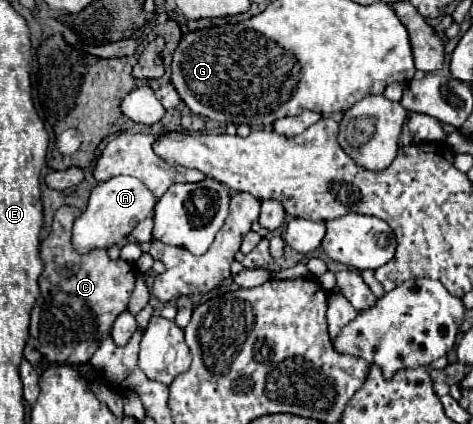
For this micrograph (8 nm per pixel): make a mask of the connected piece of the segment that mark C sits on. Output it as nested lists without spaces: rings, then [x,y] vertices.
[[[62,206],[52,222],[52,230],[48,238],[40,244],[40,258],[44,262],[44,272],[40,276],[40,300],[32,308],[32,322],[30,322],[30,338],[28,344],[34,346],[44,360],[50,364],[84,364],[92,358],[92,354],[98,350],[100,342],[110,336],[114,320],[126,310],[130,294],[136,286],[136,274],[138,268],[134,264],[124,262],[122,258],[110,260],[108,252],[104,248],[90,250],[86,254],[80,254],[72,246],[72,224],[82,214],[80,208],[74,206]]]

